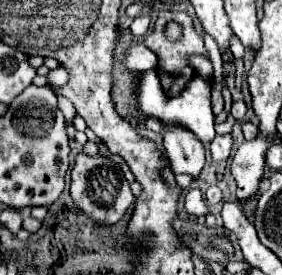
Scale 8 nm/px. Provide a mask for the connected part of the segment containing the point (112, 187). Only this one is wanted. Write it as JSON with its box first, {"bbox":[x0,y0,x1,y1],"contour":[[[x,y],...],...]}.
{"bbox":[70,152,134,224],"contour":[[[78,152],[76,164],[72,168],[72,182],[70,182],[70,194],[78,208],[82,208],[94,222],[98,224],[116,224],[126,210],[134,204],[134,194],[130,190],[130,184],[126,178],[122,178],[122,170],[118,164],[114,164],[112,158],[94,154],[88,156],[86,152]]]}

